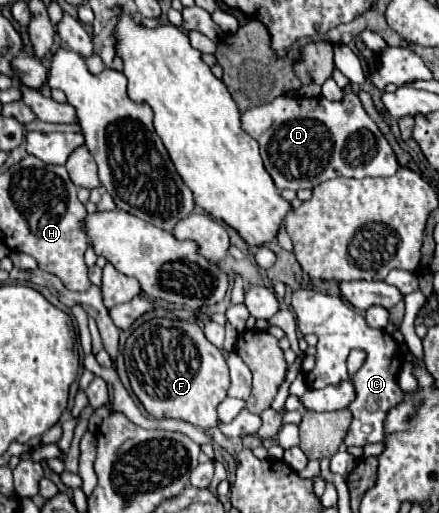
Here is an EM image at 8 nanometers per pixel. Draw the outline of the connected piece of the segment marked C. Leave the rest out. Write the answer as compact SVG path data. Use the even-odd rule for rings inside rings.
M298 289L292 295L292 309L296 313L298 329L304 335L318 335L316 367L306 373L306 385L312 389L322 389L340 381L352 381L355 387L356 398L349 405L352 422L344 443L364 447L368 443L384 441L384 419L388 411L404 399L404 393L398 387L398 373L402 369L400 345L384 329L372 329L358 311L354 311L336 295L316 293L312 289ZM352 349L364 349L368 357L358 373L350 377L346 369L346 357Z

